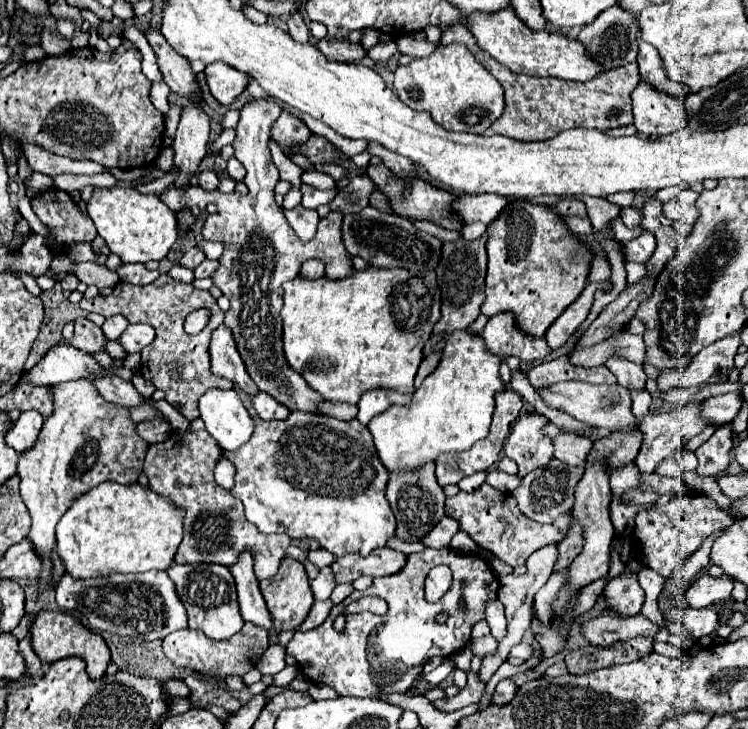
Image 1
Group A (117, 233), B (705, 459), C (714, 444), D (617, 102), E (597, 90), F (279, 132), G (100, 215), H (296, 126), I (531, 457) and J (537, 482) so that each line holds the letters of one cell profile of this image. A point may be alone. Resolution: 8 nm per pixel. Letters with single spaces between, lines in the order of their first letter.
A G
B C
D E
F H
I
J

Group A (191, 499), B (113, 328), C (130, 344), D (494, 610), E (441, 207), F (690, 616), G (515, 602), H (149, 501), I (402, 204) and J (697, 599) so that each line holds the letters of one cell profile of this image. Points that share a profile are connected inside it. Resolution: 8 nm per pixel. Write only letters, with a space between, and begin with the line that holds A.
A
B
C
D
E I
F
G
H
J

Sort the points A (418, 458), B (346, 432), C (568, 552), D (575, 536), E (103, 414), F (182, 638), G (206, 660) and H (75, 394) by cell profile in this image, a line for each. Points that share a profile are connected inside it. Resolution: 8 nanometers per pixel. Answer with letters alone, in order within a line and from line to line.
A
B
C D
E H
F G

